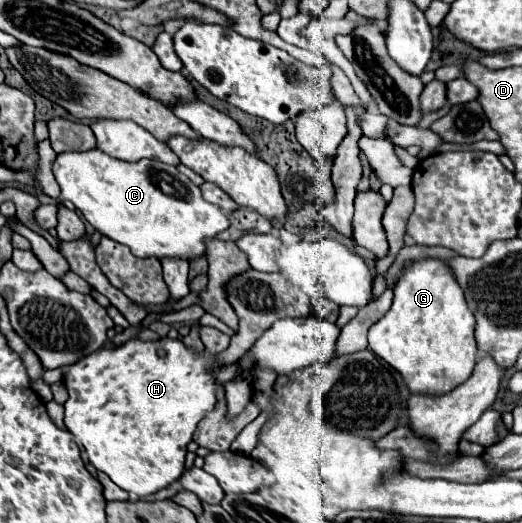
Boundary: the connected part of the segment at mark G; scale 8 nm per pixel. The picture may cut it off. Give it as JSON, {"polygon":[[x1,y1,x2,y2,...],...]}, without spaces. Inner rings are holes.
{"polygon":[[421,258,413,260,403,268,403,274,393,286,393,304,389,312,371,326,369,330,369,348,401,372,405,384,411,392,429,392,445,394,453,386,465,382,477,362,475,346,475,316,471,314,463,288,455,282,451,268,445,260,439,258]]}

